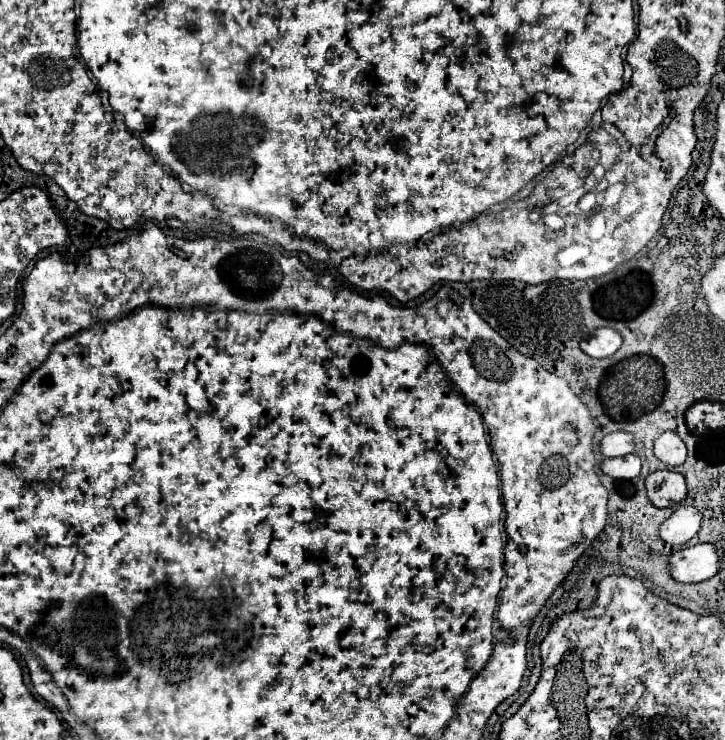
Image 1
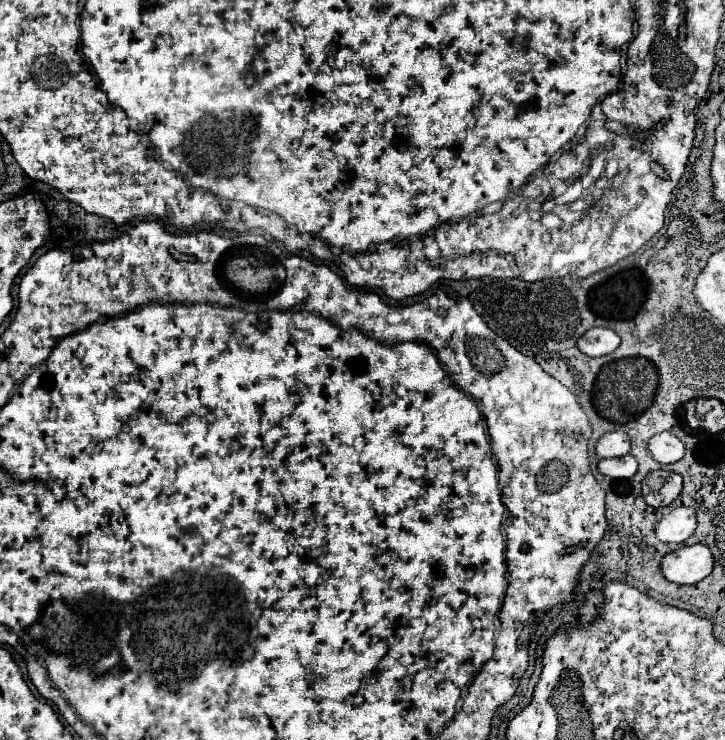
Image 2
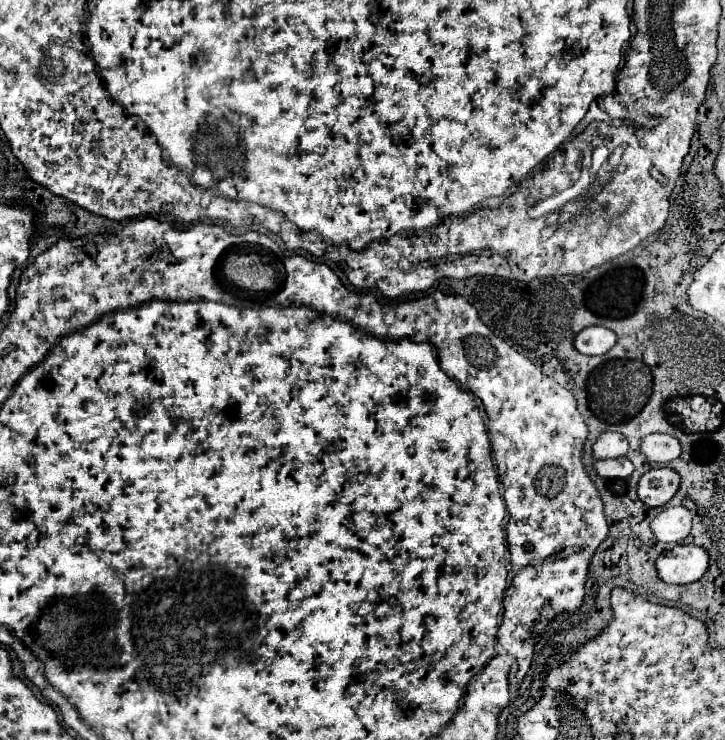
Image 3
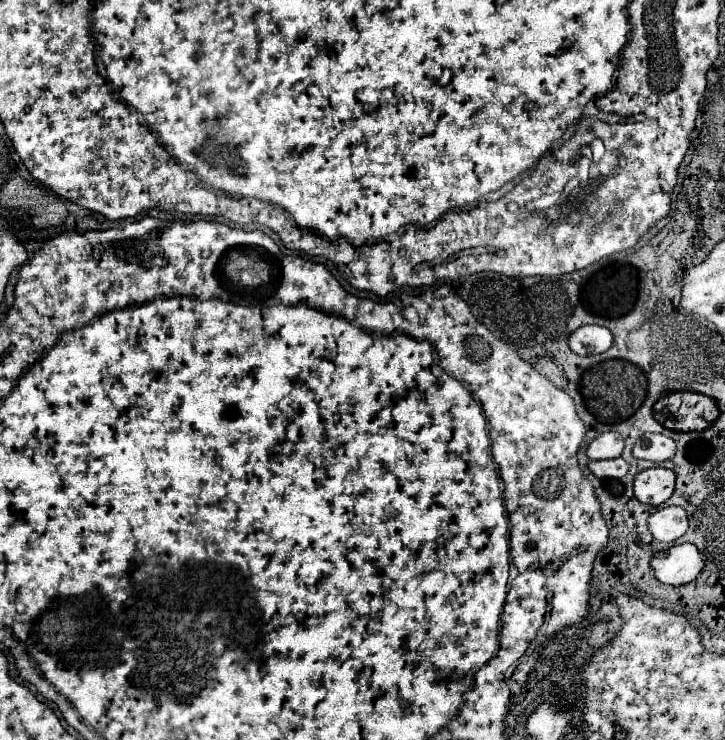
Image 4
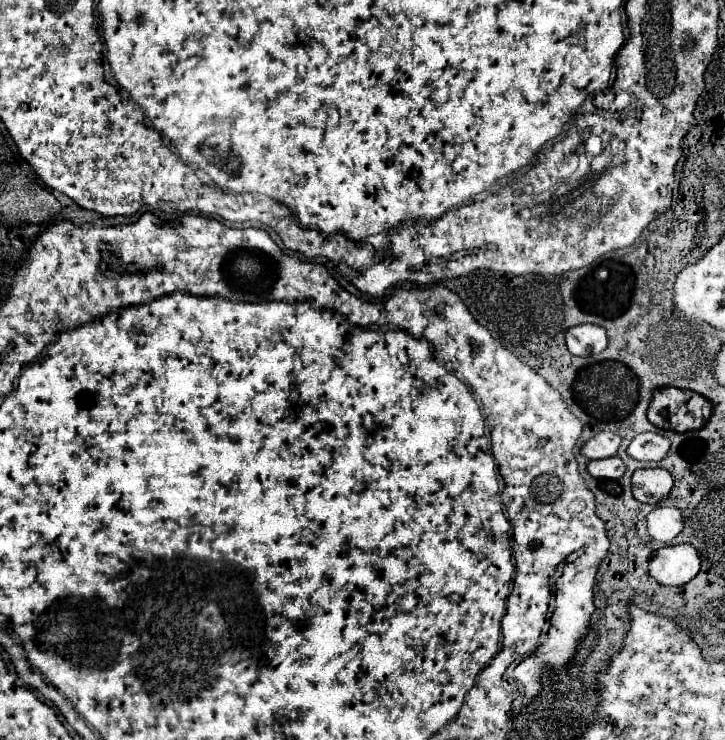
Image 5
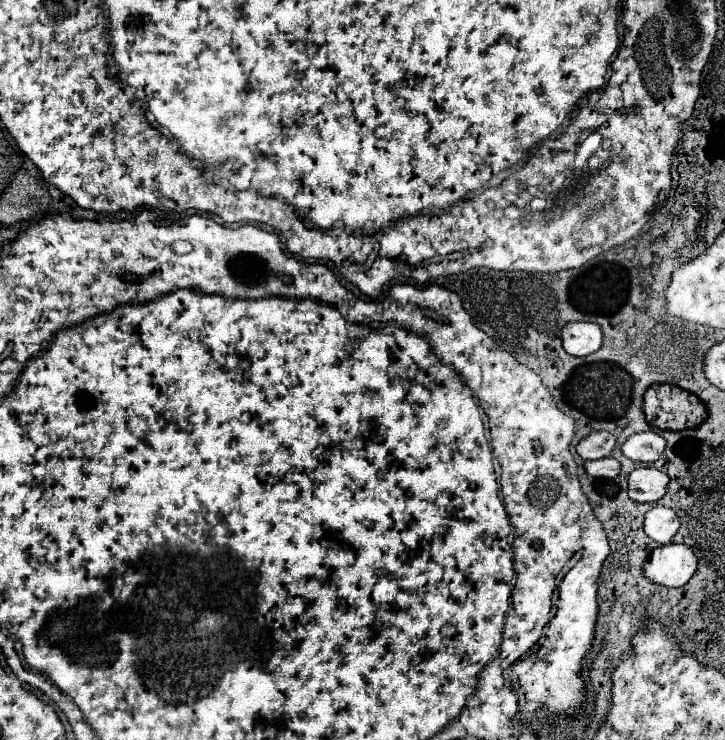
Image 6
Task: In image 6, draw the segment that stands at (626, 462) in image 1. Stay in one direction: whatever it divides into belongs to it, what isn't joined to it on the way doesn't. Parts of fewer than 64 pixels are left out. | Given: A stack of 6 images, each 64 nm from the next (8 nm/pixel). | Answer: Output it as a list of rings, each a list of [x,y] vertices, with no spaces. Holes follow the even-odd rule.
[[[612,456],[602,458],[602,460],[594,460],[594,462],[586,462],[584,468],[594,478],[616,478],[620,474],[620,462]]]

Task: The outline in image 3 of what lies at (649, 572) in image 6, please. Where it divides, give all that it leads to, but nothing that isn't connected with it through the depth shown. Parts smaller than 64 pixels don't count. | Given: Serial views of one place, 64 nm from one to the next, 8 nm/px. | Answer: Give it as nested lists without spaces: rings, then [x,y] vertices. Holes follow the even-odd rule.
[[[678,544],[656,560],[656,568],[666,584],[692,584],[708,572],[708,552],[702,546]]]

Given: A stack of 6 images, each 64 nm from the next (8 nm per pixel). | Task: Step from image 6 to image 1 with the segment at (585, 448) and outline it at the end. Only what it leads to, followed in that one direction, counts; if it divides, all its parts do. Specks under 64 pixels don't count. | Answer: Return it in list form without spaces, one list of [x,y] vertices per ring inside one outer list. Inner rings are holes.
[[[610,432],[600,444],[600,452],[606,458],[616,458],[634,452],[634,436],[630,432]]]

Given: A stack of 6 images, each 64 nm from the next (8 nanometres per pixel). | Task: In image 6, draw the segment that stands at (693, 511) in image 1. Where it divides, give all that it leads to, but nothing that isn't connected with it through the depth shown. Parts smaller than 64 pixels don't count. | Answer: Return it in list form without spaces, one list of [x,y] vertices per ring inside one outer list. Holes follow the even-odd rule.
[[[654,506],[644,516],[644,532],[658,544],[670,544],[680,528],[680,518],[672,508]]]

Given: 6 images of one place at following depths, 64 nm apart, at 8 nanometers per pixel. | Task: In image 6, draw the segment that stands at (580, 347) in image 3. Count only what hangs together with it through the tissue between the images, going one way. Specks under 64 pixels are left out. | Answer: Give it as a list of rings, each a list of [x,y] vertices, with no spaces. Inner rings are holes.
[[[572,322],[562,328],[562,346],[572,356],[588,356],[602,348],[602,328],[592,322]]]

